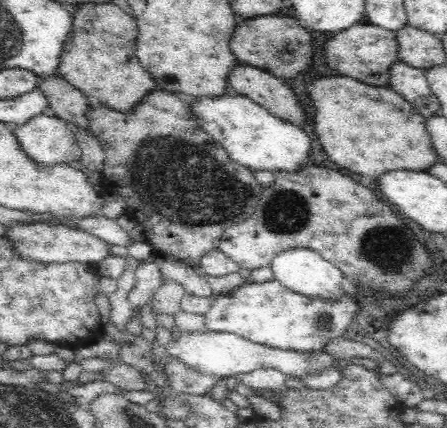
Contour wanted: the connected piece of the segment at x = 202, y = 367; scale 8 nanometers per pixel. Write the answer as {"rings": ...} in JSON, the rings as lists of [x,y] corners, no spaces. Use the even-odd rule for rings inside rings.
{"rings":[[[182,331],[182,334],[174,338],[167,344],[163,345],[165,352],[169,354],[171,358],[175,358],[177,362],[181,363],[182,366],[187,366],[193,371],[197,371],[197,374],[215,376],[220,379],[227,379],[228,377],[238,377],[239,374],[244,375],[254,370],[261,368],[276,368],[280,370],[285,376],[301,376],[305,372],[315,372],[317,368],[321,366],[329,366],[329,364],[334,364],[335,361],[331,355],[327,353],[317,352],[314,357],[307,357],[303,353],[297,351],[286,351],[280,348],[271,348],[269,345],[265,344],[255,344],[252,340],[247,340],[244,337],[237,336],[236,333],[227,332],[212,332],[212,331]]]}

